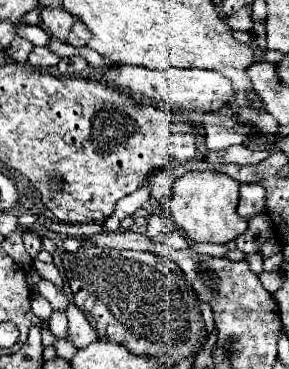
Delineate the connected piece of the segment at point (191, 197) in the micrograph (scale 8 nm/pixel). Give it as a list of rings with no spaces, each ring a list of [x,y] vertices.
[[[187,172],[175,182],[173,198],[169,200],[169,210],[181,230],[193,242],[215,242],[229,244],[247,230],[247,220],[237,214],[239,182],[219,172]]]

